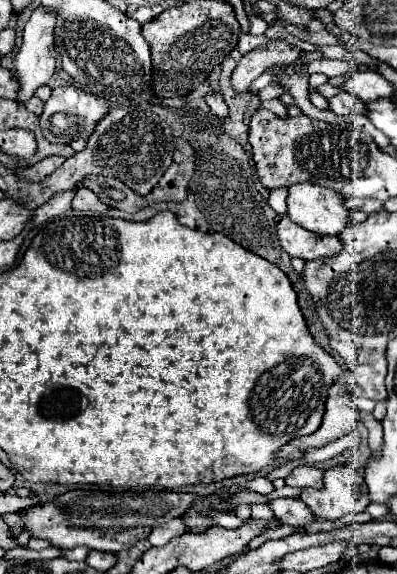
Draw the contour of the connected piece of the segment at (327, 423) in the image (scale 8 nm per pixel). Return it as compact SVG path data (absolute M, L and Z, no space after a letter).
M340 394L340 396L330 396L326 402L326 414L322 420L322 426L306 436L306 438L298 438L292 444L296 444L300 450L308 450L314 446L324 446L348 432L354 430L354 424L359 421L359 414L350 394Z

